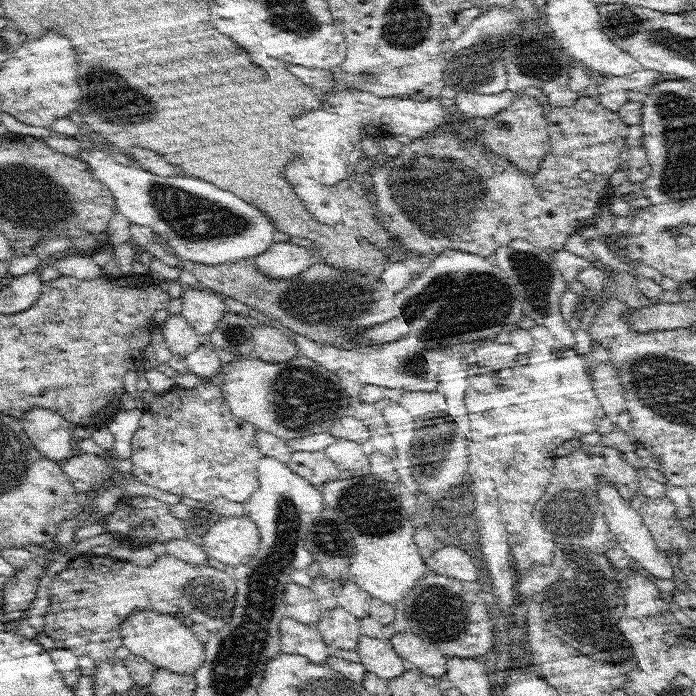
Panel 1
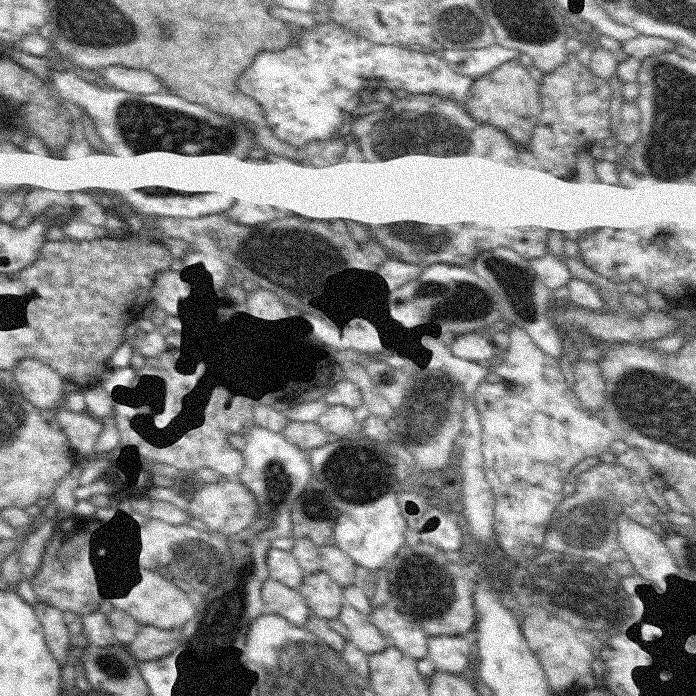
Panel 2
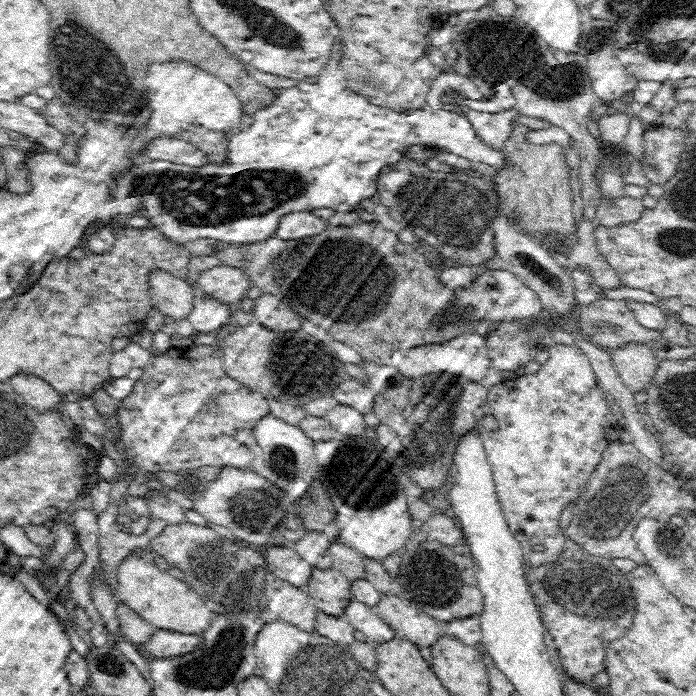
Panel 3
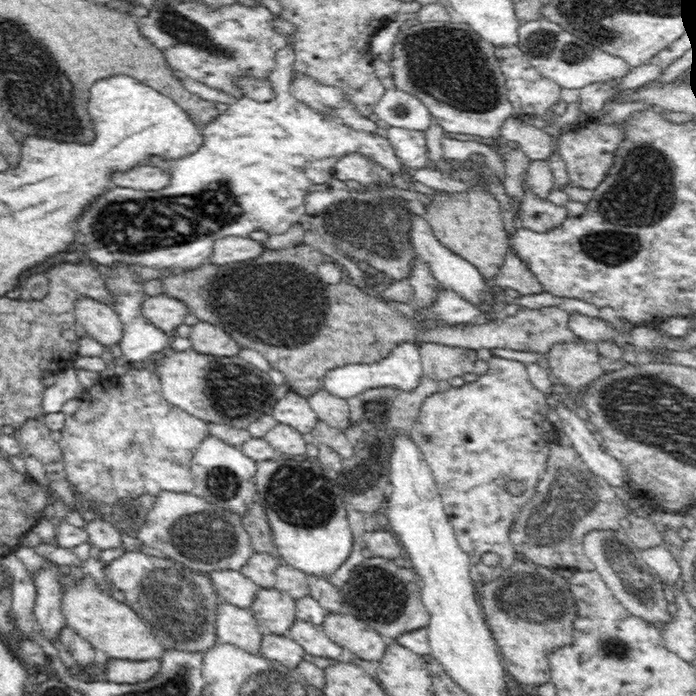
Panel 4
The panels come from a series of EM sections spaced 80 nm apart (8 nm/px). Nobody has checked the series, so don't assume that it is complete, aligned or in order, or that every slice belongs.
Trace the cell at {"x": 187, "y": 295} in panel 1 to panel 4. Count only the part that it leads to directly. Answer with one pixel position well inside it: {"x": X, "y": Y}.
{"x": 167, "y": 312}

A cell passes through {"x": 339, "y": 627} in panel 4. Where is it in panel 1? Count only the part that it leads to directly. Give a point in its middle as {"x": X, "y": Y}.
{"x": 421, "y": 654}

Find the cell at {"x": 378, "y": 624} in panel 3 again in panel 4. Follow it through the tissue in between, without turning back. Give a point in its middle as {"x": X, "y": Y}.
{"x": 312, "y": 637}

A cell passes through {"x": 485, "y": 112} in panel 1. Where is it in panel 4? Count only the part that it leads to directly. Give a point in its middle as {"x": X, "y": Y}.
{"x": 410, "y": 146}

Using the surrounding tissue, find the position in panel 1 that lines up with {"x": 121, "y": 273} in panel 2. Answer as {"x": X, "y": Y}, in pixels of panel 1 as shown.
{"x": 124, "y": 311}

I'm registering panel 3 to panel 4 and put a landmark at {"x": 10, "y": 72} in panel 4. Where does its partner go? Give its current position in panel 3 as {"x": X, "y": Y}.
{"x": 62, "y": 42}

